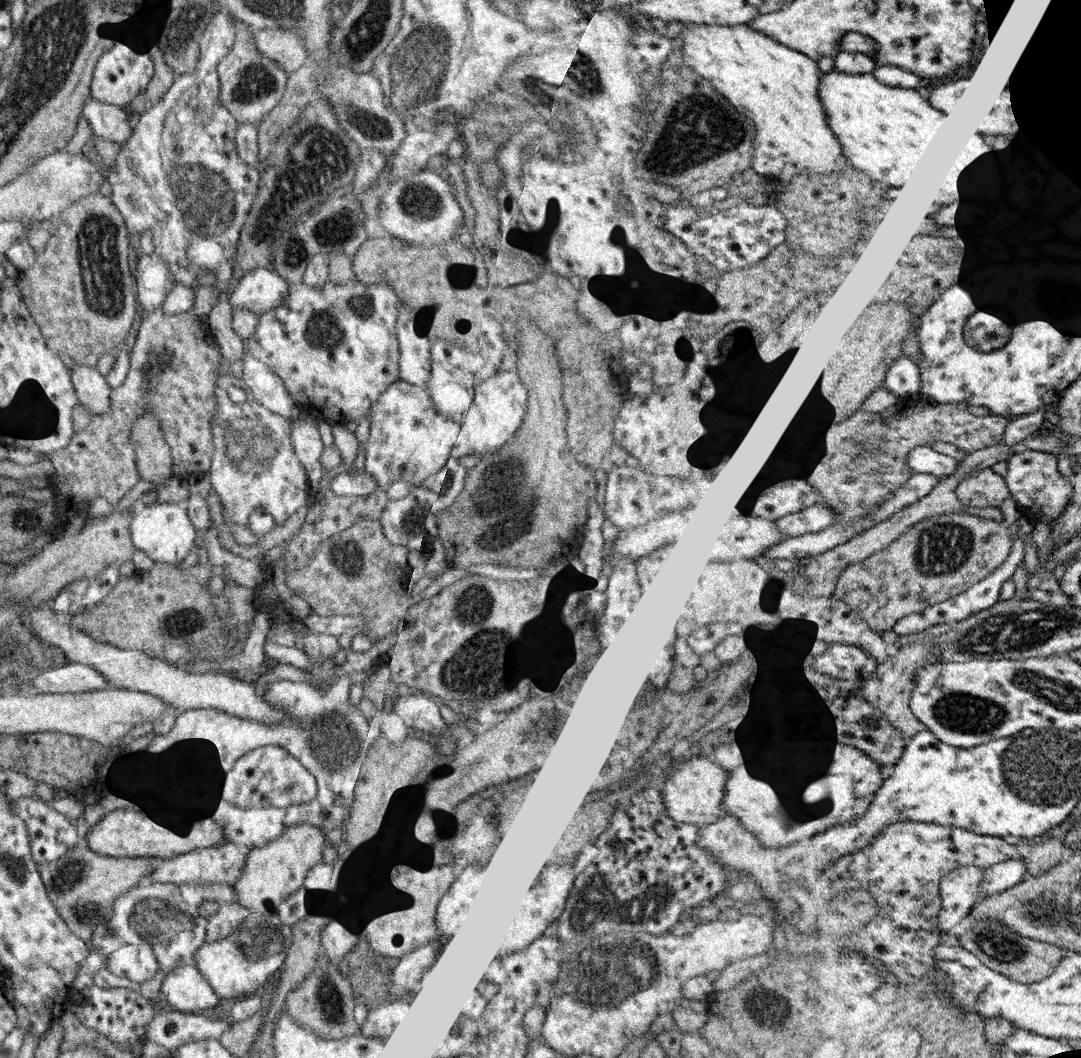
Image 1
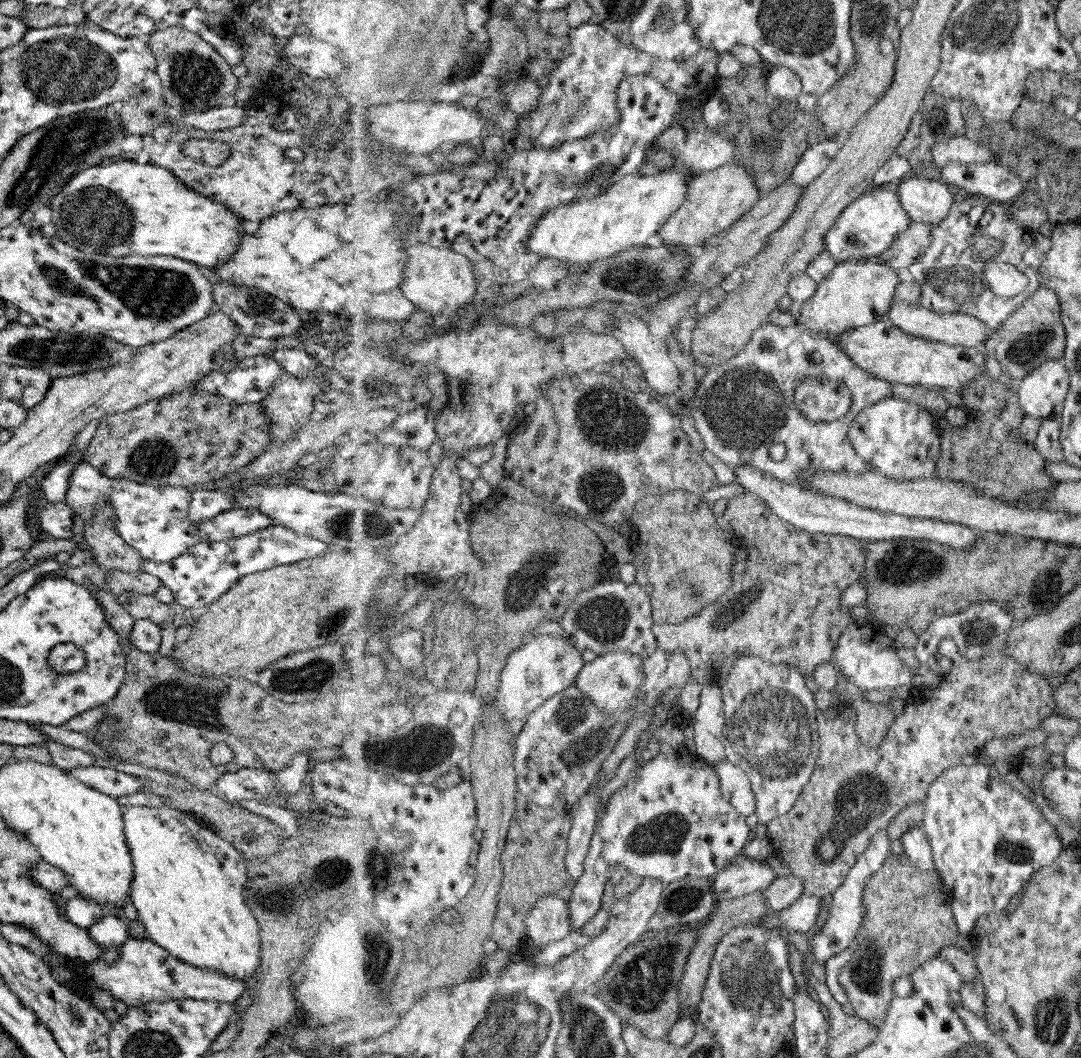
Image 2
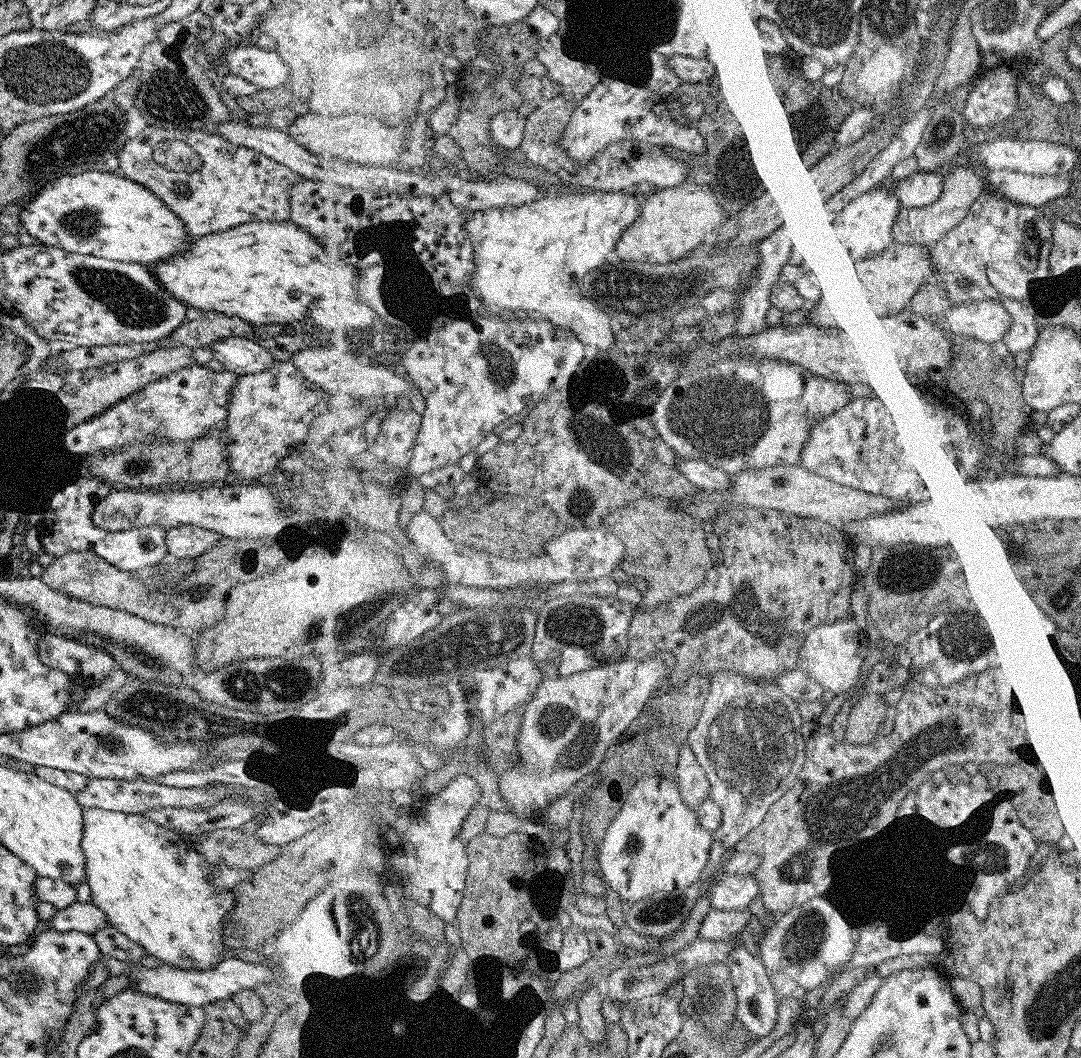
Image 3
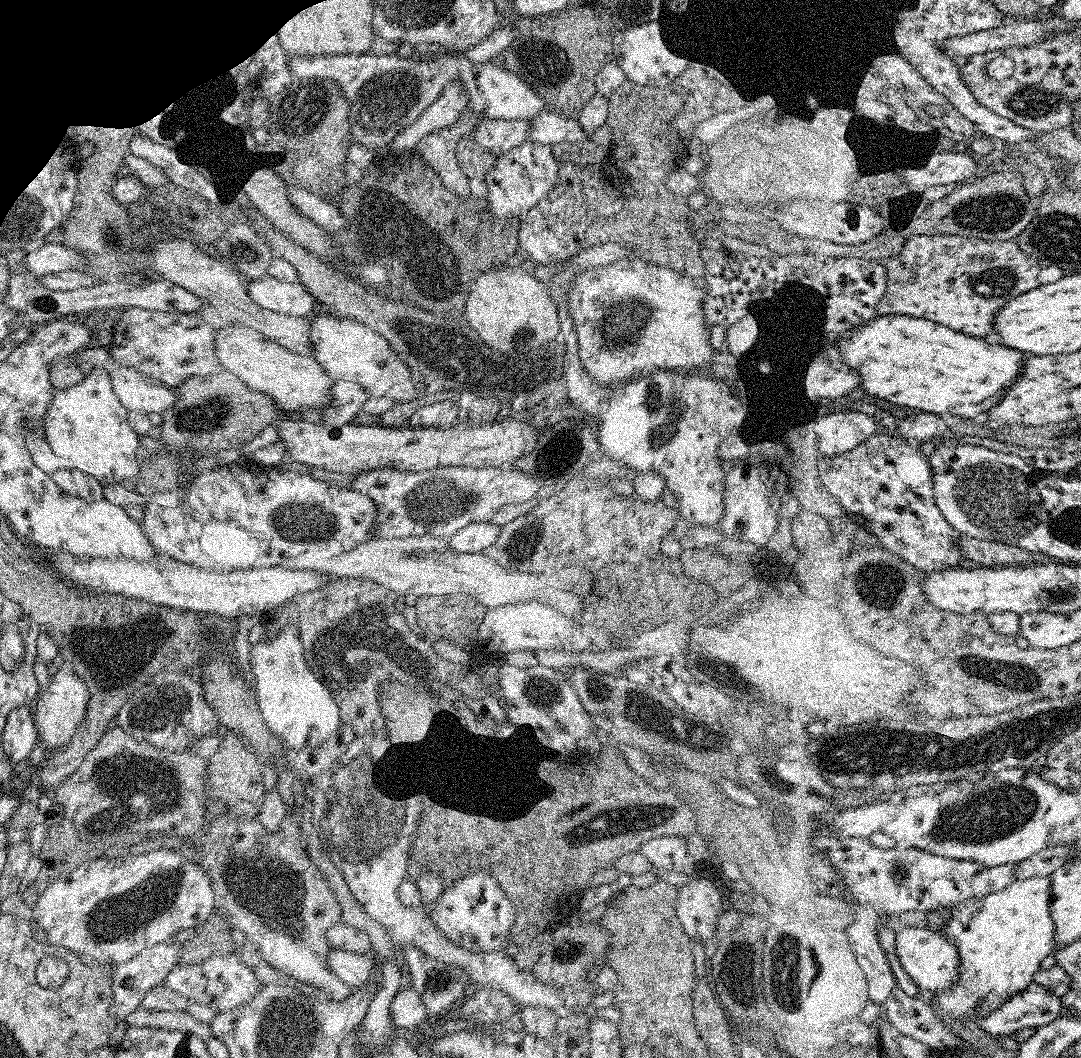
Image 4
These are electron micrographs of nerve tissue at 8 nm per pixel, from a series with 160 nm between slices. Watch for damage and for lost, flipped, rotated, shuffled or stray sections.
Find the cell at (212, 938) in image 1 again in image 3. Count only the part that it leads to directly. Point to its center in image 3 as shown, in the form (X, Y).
(963, 185)

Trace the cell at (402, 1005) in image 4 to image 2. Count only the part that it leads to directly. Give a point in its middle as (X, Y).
(783, 893)

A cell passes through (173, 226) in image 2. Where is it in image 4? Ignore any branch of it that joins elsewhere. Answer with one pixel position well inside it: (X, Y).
(1076, 313)

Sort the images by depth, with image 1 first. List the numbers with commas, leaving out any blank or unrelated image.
1, 2, 3, 4

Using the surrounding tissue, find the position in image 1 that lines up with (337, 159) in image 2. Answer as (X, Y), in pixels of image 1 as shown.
(834, 881)

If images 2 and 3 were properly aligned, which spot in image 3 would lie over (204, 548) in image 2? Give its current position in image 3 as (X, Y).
(179, 559)

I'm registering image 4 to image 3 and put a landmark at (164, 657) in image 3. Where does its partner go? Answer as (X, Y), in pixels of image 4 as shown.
(1002, 735)

